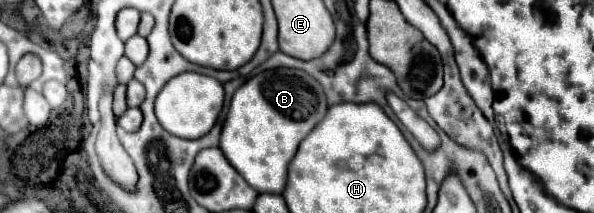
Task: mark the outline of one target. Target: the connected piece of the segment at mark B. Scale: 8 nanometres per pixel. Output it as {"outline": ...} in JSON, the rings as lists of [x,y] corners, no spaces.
{"outline":[[[291,68],[261,72],[235,92],[223,124],[219,148],[257,192],[281,194],[287,184],[287,166],[291,158],[301,140],[325,118],[327,108],[321,84],[307,72]]]}

